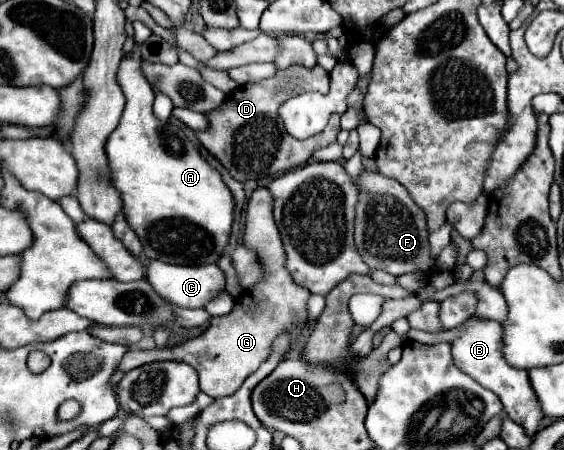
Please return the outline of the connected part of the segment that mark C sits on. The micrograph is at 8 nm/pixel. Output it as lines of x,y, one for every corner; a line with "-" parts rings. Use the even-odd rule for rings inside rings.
154,260
148,264
148,282
156,288
156,292
160,292
166,300
172,300
172,304
180,308
204,308
212,298
216,298
226,288
226,276
218,268
218,264
176,266

